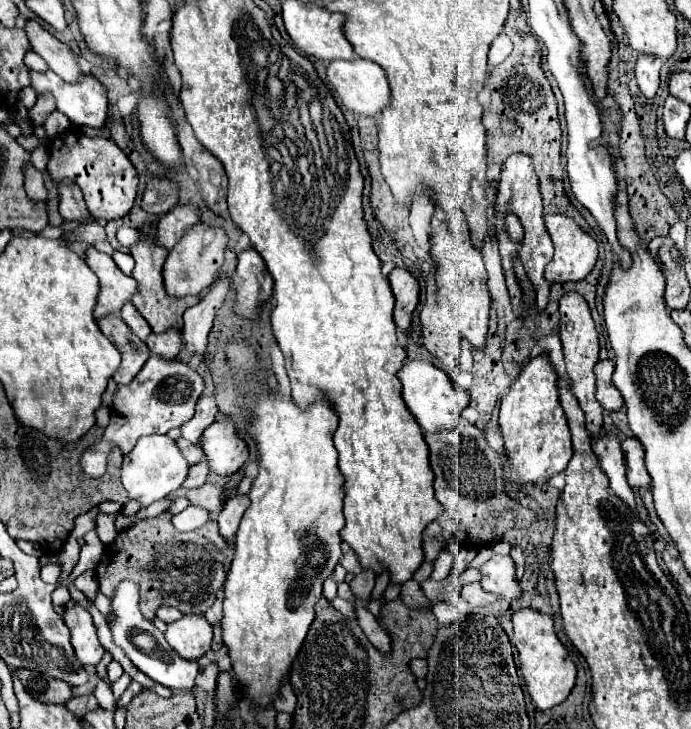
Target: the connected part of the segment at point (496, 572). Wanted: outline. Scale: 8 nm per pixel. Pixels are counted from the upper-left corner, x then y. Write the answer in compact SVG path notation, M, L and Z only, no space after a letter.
M493 555L479 567L481 573L481 587L485 591L503 595L507 599L521 597L521 589L515 579L515 563L511 555Z

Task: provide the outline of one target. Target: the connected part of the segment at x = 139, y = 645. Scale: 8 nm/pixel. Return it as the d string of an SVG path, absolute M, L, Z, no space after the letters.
M123 579L117 589L115 595L111 597L111 619L107 621L111 635L113 635L113 643L119 645L125 655L131 659L131 663L143 671L147 677L151 677L155 683L161 683L169 689L193 689L195 685L195 677L199 675L199 667L195 661L185 661L183 657L179 657L171 645L165 641L163 633L141 615L139 611L139 587L137 583L133 583L131 579Z

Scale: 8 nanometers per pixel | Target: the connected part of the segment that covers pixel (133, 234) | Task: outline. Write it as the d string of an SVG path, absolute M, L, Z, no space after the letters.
M123 225L117 231L117 241L121 245L125 245L125 247L133 247L133 245L137 245L141 241L141 235L139 235L137 229L131 229L129 225Z

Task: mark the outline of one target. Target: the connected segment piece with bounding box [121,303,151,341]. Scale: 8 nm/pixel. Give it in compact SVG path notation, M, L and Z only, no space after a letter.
M129 303L127 307L123 307L121 311L121 319L127 323L127 327L133 331L133 335L137 335L139 339L147 339L151 335L151 329L147 327L147 321L135 311L135 307Z

